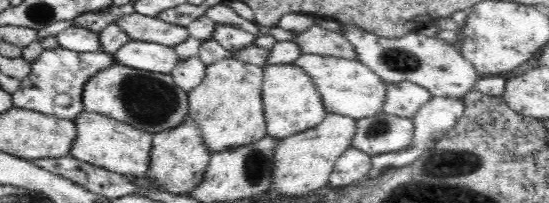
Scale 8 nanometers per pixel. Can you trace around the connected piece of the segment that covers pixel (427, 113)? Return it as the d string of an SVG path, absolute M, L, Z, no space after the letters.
M433 97L418 109L411 117L414 124L413 140L408 147L398 150L392 154L382 154L376 157L372 157L372 168L367 176L368 179L374 179L378 175L382 175L383 172L390 168L400 168L406 165L412 165L414 161L418 160L418 157L422 153L428 152L429 149L435 147L435 143L442 139L446 135L447 131L450 131L454 126L458 124L458 120L464 115L464 102L461 97Z

